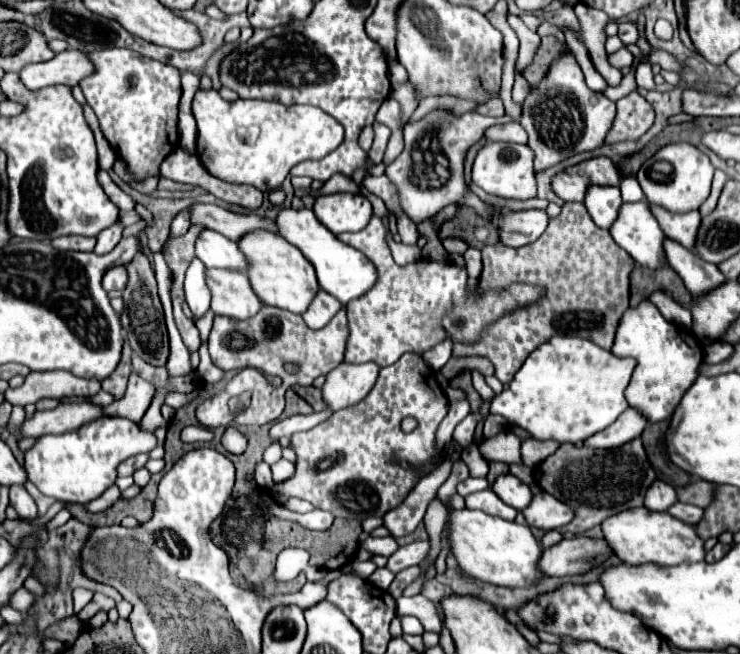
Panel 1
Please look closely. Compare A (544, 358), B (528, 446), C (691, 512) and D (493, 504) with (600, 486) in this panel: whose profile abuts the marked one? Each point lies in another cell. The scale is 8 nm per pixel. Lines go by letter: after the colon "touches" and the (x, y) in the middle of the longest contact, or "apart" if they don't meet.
A: touches (567, 442)
B: touches (546, 457)
C: apart
D: apart

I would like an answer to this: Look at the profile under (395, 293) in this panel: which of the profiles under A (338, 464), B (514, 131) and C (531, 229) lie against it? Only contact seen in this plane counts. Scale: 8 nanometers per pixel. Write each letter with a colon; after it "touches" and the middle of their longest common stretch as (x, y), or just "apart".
A: touches (400, 356)
B: apart
C: apart

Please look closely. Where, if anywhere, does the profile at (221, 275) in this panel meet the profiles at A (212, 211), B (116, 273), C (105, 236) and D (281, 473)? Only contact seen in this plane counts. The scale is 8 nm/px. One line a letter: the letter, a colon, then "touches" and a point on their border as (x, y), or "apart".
A: apart
B: apart
C: apart
D: apart

